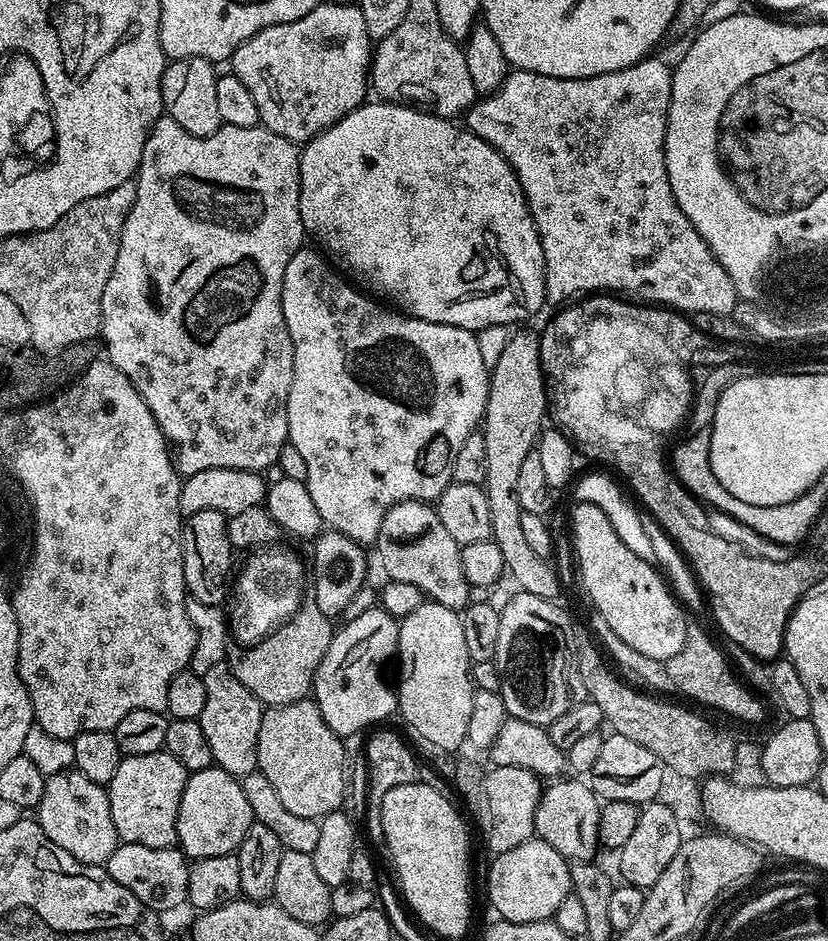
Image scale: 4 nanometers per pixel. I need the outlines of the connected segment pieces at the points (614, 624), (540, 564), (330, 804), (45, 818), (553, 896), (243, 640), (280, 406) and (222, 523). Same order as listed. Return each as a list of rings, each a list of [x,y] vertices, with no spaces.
[[[581,502],[576,506],[572,512],[570,539],[578,565],[578,580],[584,583],[592,599],[591,607],[600,612],[614,634],[618,634],[626,646],[638,650],[645,661],[667,662],[674,658],[686,642],[690,620],[665,577],[622,542],[598,506]]]
[[[513,331],[505,349],[488,378],[488,401],[484,407],[482,431],[486,442],[486,478],[483,489],[490,502],[490,539],[502,550],[507,575],[512,575],[521,592],[538,594],[538,598],[556,600],[562,591],[557,570],[548,560],[538,558],[526,543],[522,531],[522,506],[518,502],[518,474],[526,454],[530,454],[542,431],[544,408],[549,407],[548,393],[544,386],[544,371],[540,365],[540,337],[534,331]]]
[[[305,698],[289,704],[278,704],[264,708],[262,726],[258,726],[257,769],[270,778],[270,786],[274,786],[282,806],[298,814],[301,818],[319,820],[320,817],[337,811],[344,800],[344,744],[345,741],[336,735],[330,726],[326,726],[326,718],[318,710],[315,699]]]
[[[69,770],[47,777],[42,790],[40,807],[35,809],[34,816],[42,826],[46,838],[50,838],[50,842],[62,846],[62,850],[66,850],[66,854],[74,854],[74,858],[78,858],[78,862],[104,866],[107,865],[110,854],[114,854],[118,841],[114,830],[114,818],[110,818],[107,787],[98,782],[90,782],[90,778],[86,778],[86,774]]]
[[[533,838],[514,846],[514,850],[495,853],[488,868],[488,900],[499,919],[510,922],[538,922],[555,917],[562,898],[572,890],[572,870],[554,846]]]
[[[281,545],[251,551],[242,572],[237,573],[226,619],[231,639],[249,648],[276,632],[300,608],[304,594],[304,568],[301,560]]]
[[[164,114],[161,115],[158,122],[154,122],[154,126],[146,138],[146,146],[142,146],[142,162],[134,179],[136,182],[134,206],[122,226],[118,258],[114,262],[110,282],[106,282],[106,290],[102,290],[100,336],[106,345],[106,359],[109,364],[118,366],[118,370],[122,370],[122,374],[126,374],[126,378],[130,378],[130,382],[136,387],[138,394],[142,394],[146,406],[150,406],[150,414],[154,414],[165,440],[174,445],[174,463],[176,471],[180,473],[181,477],[187,478],[198,474],[198,470],[214,470],[215,468],[233,468],[234,470],[263,473],[264,468],[271,469],[275,465],[282,446],[288,443],[288,395],[290,394],[290,382],[294,378],[294,346],[290,342],[290,330],[286,330],[286,318],[282,314],[282,277],[286,274],[286,265],[289,264],[290,258],[294,258],[294,254],[306,240],[304,223],[300,213],[300,148],[293,141],[282,138],[263,126],[243,128],[242,126],[224,124],[208,137],[196,137],[183,129],[174,118]]]
[[[198,510],[198,514],[190,514],[182,524],[182,543],[184,587],[187,595],[203,604],[223,605],[230,592],[228,575],[232,576],[234,572],[234,549],[228,537],[228,517],[223,516],[218,510]]]

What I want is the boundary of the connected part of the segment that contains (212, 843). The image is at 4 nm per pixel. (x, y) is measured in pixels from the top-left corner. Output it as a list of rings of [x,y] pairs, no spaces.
[[[213,766],[193,772],[188,777],[178,806],[176,842],[192,862],[231,856],[239,848],[242,838],[246,838],[246,830],[250,830],[253,822],[250,802],[246,802],[246,794],[242,794],[239,779]]]

